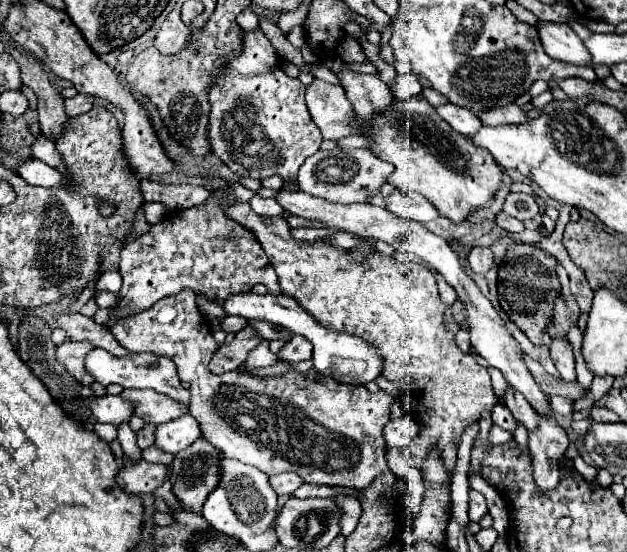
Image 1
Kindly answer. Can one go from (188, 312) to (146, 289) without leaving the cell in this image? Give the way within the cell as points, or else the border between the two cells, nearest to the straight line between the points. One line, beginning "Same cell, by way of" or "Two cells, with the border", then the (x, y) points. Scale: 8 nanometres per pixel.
Two cells, with the border (110, 329), (125, 318), (134, 317), (135, 314), (151, 309), (155, 302), (167, 296), (172, 296), (181, 290), (191, 289), (196, 293)

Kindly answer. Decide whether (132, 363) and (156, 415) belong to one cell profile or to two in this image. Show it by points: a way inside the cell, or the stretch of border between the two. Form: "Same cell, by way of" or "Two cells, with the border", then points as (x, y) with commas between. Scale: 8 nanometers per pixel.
Two cells, with the border (124, 389), (151, 389), (155, 390), (155, 392), (160, 392), (165, 396), (174, 398), (177, 402), (187, 403), (189, 405)

